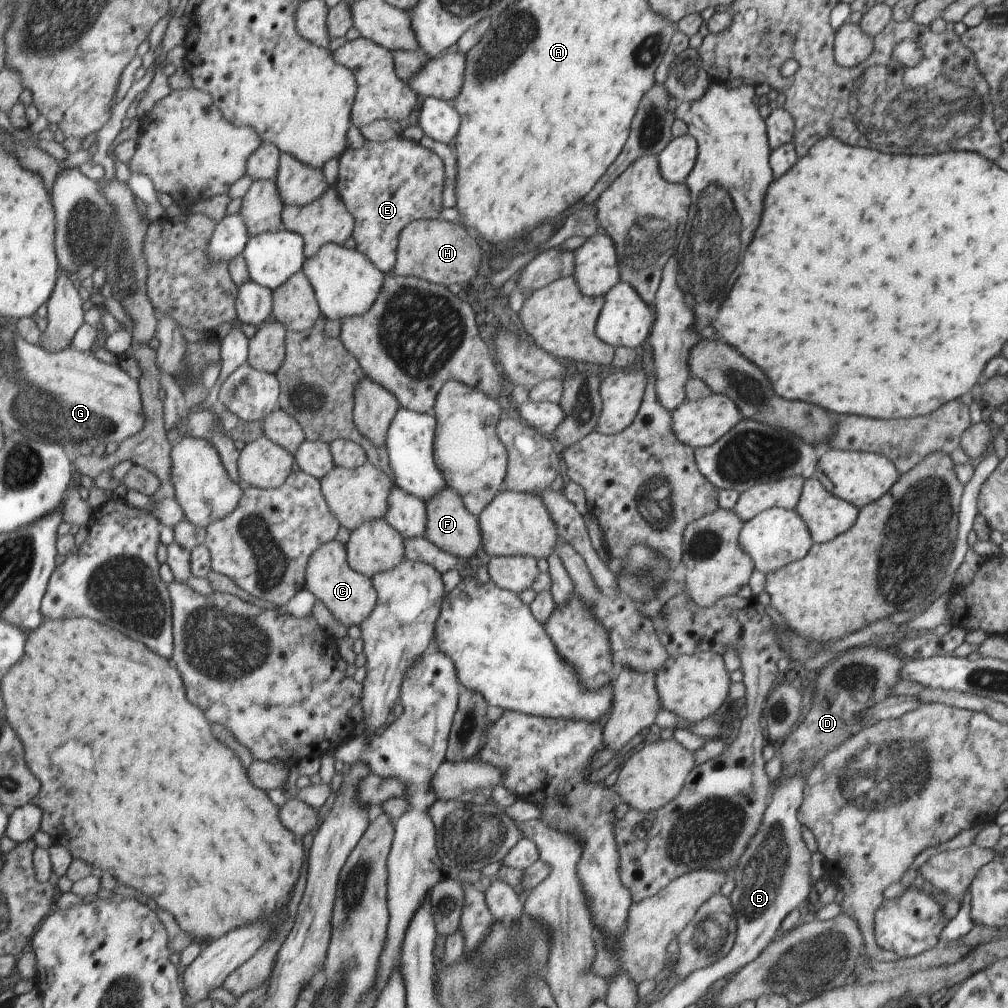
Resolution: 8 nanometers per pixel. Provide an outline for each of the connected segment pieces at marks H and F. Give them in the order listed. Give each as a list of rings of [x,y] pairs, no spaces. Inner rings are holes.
[[[443,218],[411,221],[399,234],[399,240],[396,242],[394,267],[391,272],[400,277],[420,278],[439,286],[449,286],[455,282],[464,286],[469,278],[473,278],[477,274],[477,268],[479,268],[479,244],[474,236],[469,236],[469,233],[463,224],[445,221]]]
[[[445,485],[436,496],[427,499],[424,505],[426,510],[424,537],[428,541],[456,558],[467,558],[479,550],[482,540],[479,518],[465,508],[462,498],[456,491]]]

